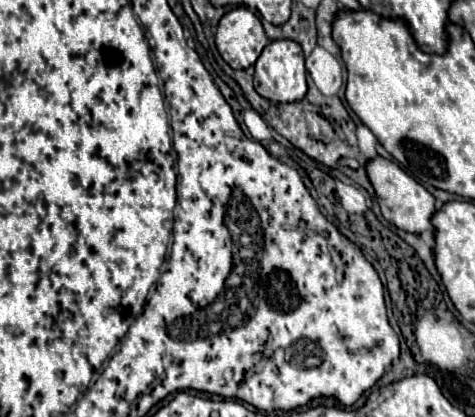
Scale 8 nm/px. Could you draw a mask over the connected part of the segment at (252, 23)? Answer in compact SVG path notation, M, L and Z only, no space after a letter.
M233 8L219 20L215 44L231 68L245 70L255 64L261 50L269 44L269 38L265 36L261 20L251 10Z

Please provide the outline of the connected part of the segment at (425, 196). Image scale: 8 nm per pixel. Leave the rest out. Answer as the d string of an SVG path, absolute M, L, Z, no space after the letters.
M377 156L375 160L371 160L367 164L367 174L369 174L369 180L371 180L373 188L375 188L377 202L381 206L381 214L385 216L385 220L393 222L397 228L401 228L405 232L411 232L411 234L421 234L425 230L431 230L431 232L435 230L435 226L431 222L435 212L437 212L433 194L427 192L411 176L407 176L395 162Z

